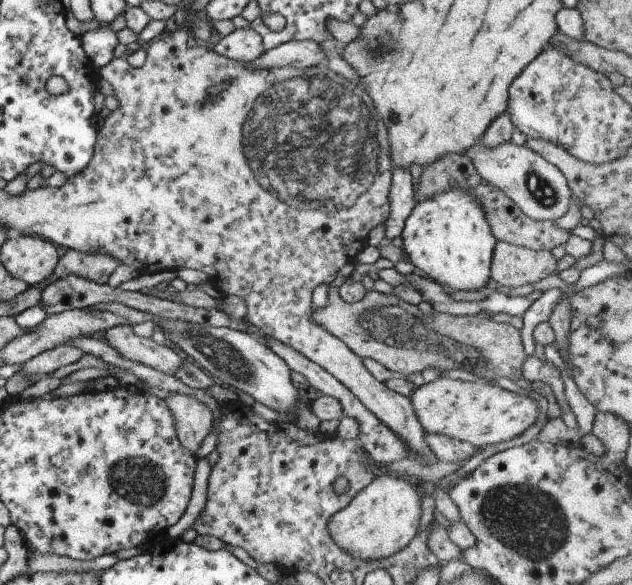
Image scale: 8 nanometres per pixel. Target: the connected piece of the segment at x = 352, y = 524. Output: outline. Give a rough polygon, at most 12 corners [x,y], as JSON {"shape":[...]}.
{"shape":[[377,470],[328,529],[356,559],[387,558],[418,534],[423,497]]}

